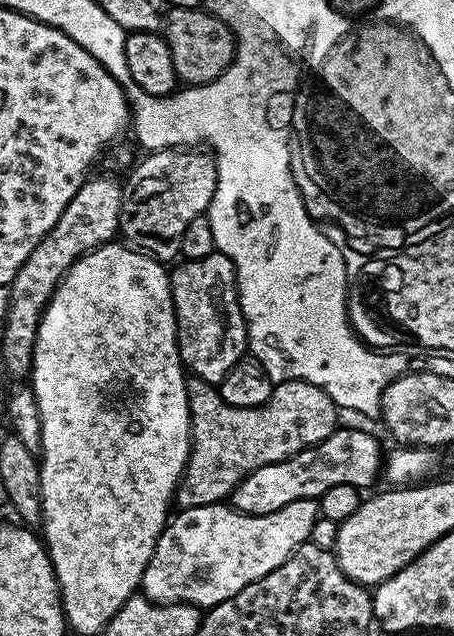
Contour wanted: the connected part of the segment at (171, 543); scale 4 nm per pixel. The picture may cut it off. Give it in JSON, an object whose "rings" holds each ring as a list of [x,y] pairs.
{"rings":[[[316,500],[290,502],[290,506],[282,506],[282,510],[274,510],[261,516],[247,516],[224,502],[177,511],[164,525],[154,546],[154,554],[144,571],[143,595],[154,604],[192,604],[201,610],[213,608],[215,604],[226,602],[226,598],[234,598],[234,594],[250,586],[250,582],[282,566],[282,562],[290,558],[290,554],[299,544],[309,543],[317,518]]]}

